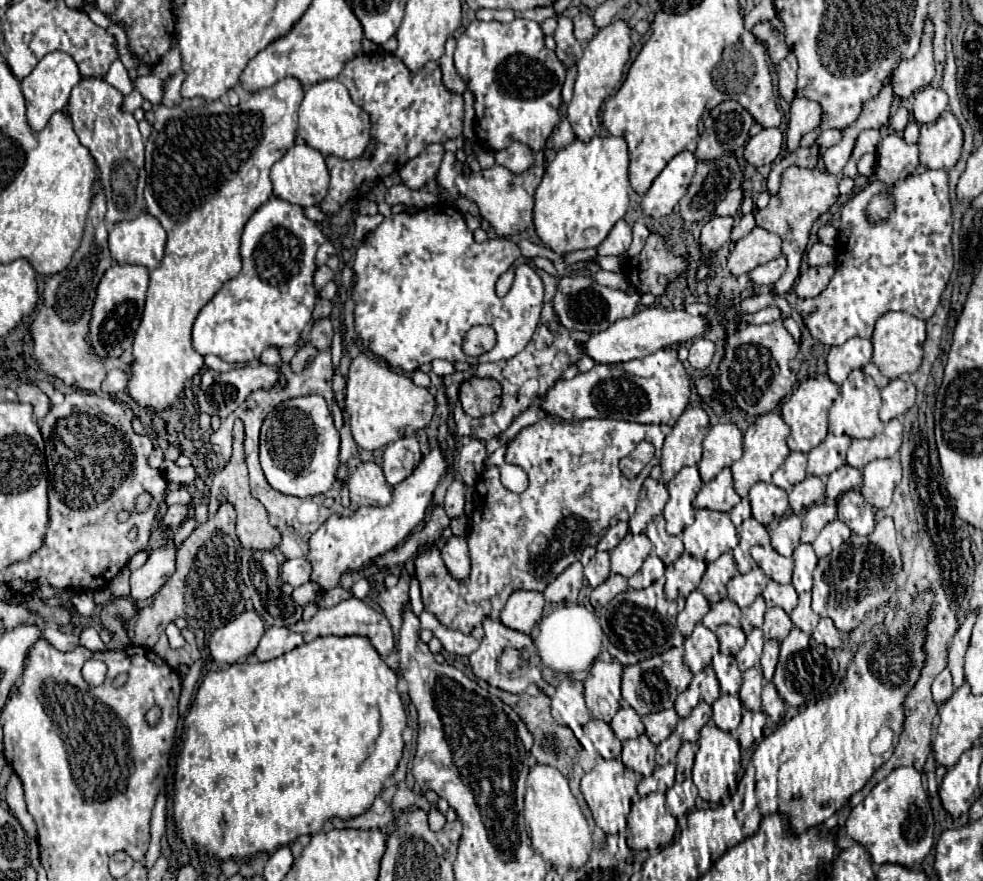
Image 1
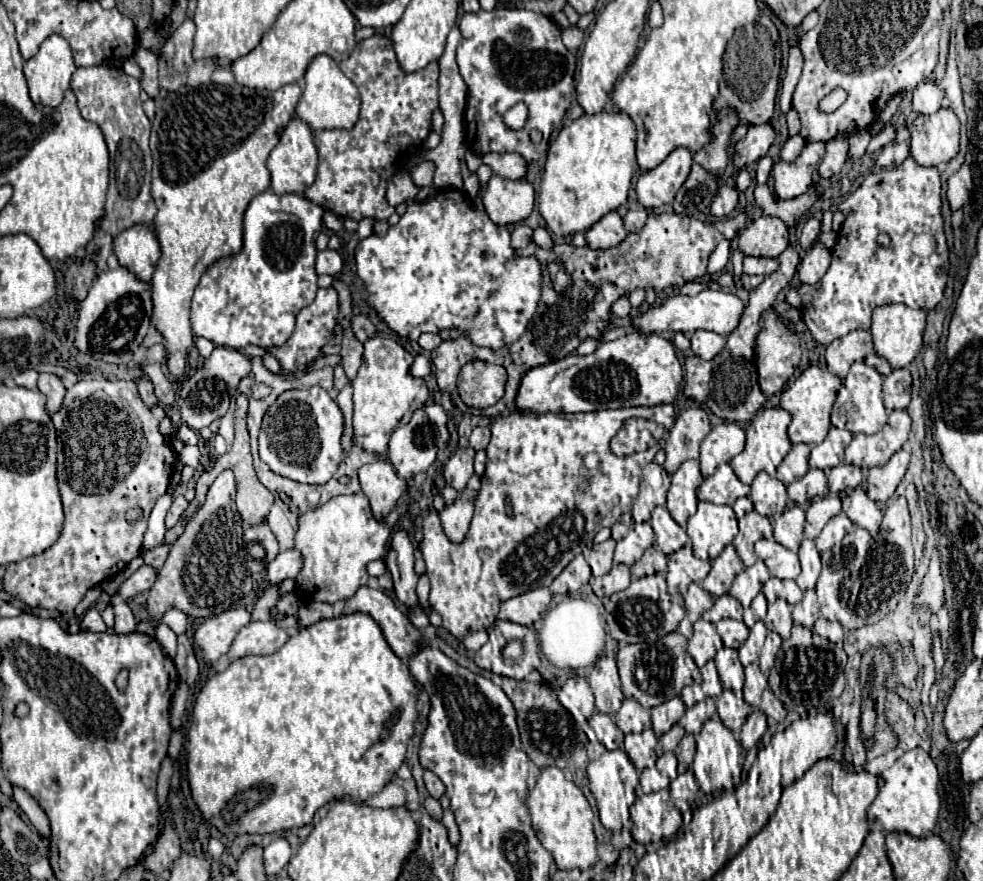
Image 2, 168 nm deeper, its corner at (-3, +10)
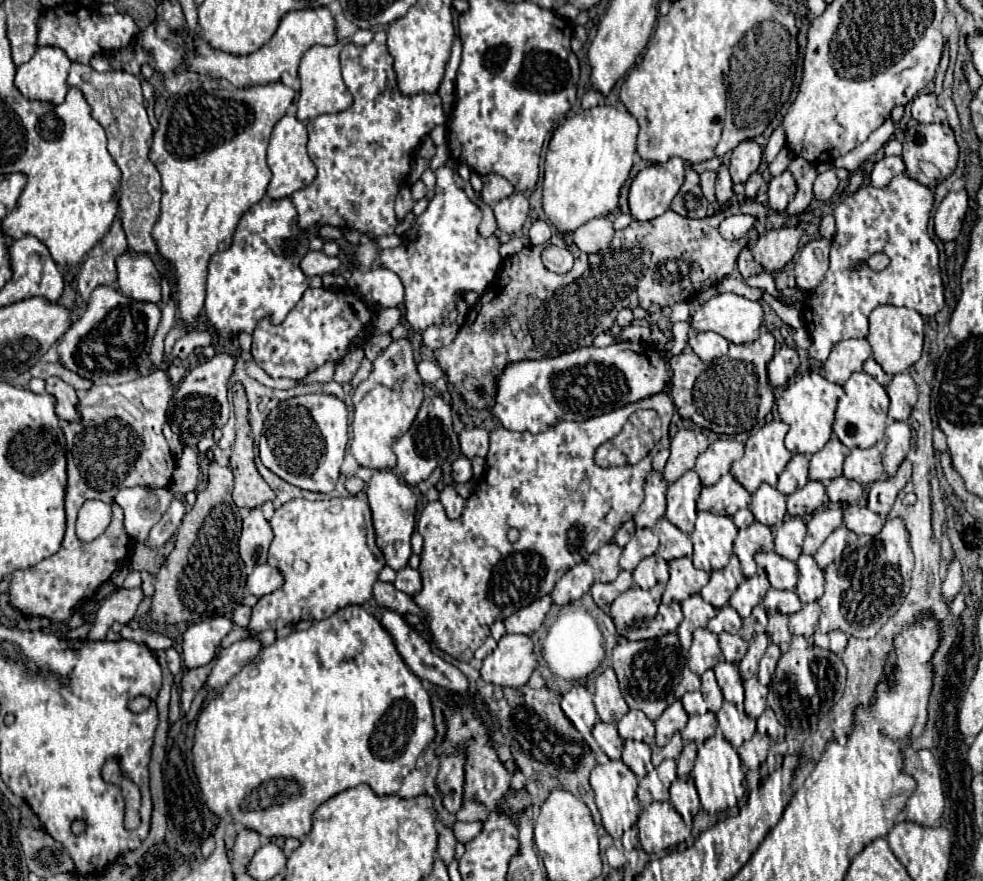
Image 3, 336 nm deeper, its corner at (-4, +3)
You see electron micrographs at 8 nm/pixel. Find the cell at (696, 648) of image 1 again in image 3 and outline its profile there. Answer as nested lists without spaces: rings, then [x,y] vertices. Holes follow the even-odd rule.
[[[697,628],[693,632],[693,644],[689,654],[689,670],[693,670],[695,674],[701,676],[705,670],[715,668],[723,658],[717,634],[709,632],[707,628]]]

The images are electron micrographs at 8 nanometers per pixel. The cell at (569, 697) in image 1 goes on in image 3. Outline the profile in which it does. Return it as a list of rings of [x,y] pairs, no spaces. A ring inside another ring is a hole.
[[[575,686],[575,688],[571,688],[569,692],[563,694],[561,710],[573,722],[573,726],[585,736],[585,740],[589,742],[589,748],[595,754],[599,754],[601,748],[595,744],[595,740],[591,736],[591,728],[599,720],[595,706],[593,706],[593,694],[585,686]]]

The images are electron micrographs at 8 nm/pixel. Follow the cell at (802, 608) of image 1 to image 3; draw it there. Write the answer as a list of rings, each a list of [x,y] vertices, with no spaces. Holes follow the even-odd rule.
[[[817,602],[805,604],[799,612],[789,616],[789,630],[791,630],[791,634],[801,634],[801,636],[805,636],[809,640],[813,636],[813,632],[817,630],[819,614],[821,614],[821,608],[817,606]]]

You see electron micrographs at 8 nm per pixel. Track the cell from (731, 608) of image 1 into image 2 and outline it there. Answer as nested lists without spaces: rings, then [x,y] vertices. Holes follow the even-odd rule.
[[[722,595],[714,599],[712,609],[708,609],[702,615],[706,621],[710,623],[718,623],[724,617],[732,617],[732,619],[742,619],[742,605],[738,599],[734,599],[732,595]]]

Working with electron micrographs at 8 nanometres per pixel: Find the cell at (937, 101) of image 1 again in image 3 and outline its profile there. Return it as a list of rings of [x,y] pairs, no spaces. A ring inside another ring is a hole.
[[[919,94],[911,102],[911,116],[917,122],[933,122],[933,110],[937,108],[937,96],[935,94]]]

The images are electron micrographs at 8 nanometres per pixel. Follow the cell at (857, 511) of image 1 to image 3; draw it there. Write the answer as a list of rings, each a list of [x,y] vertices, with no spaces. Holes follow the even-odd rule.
[[[849,504],[843,510],[843,522],[845,526],[855,532],[855,534],[869,534],[869,536],[877,536],[885,524],[885,520],[871,512],[867,506],[859,506],[859,504]]]

